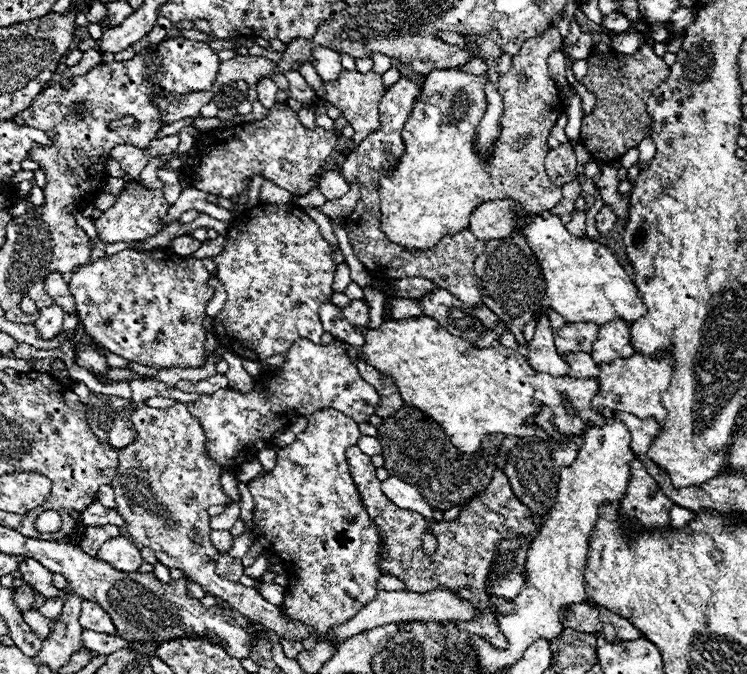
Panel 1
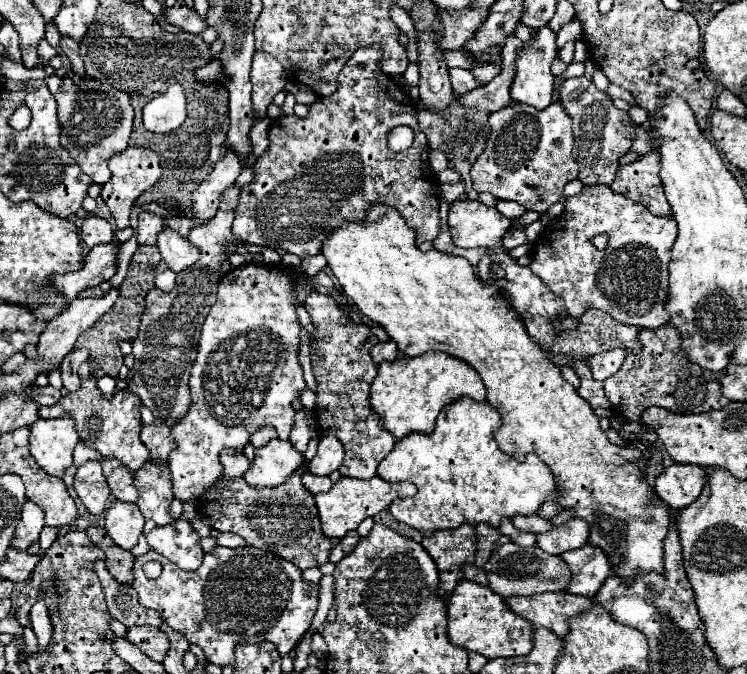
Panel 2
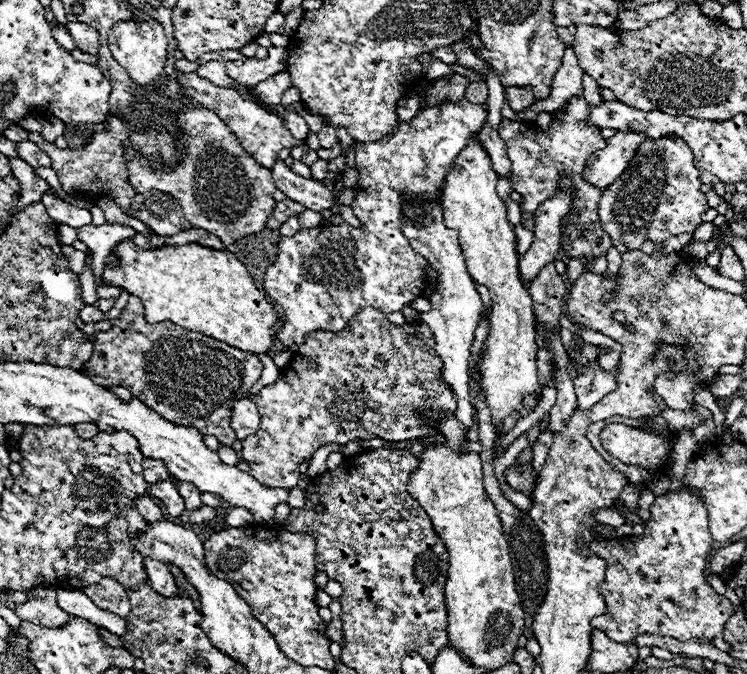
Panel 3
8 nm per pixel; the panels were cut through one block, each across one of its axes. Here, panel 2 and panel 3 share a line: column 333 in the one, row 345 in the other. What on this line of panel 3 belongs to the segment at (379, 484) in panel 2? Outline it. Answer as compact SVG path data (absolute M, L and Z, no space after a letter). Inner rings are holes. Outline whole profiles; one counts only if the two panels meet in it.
M470 136L464 150L454 158L454 164L446 172L440 198L444 224L458 232L458 242L470 276L476 284L486 286L492 298L490 332L480 370L494 424L520 408L524 394L542 396L536 370L538 344L532 298L520 280L514 226L506 218L506 204L496 194L496 180L498 176L490 166L490 158L482 148L482 142Z

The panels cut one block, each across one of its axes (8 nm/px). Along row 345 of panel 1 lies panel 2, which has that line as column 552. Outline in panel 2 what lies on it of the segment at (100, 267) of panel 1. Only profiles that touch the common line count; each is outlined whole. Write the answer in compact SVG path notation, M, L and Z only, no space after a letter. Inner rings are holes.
M512 100L510 106L492 112L488 118L488 140L482 156L472 164L470 176L476 192L490 192L498 200L514 200L526 210L544 214L560 200L564 186L578 176L578 164L572 158L572 122L560 100L544 110Z

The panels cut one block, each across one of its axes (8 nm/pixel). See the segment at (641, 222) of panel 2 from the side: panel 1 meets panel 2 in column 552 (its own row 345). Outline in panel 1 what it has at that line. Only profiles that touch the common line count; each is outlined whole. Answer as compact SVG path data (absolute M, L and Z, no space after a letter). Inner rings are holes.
M260 202L254 208L234 214L226 230L226 244L214 258L216 278L224 284L228 302L214 316L214 334L220 346L240 358L262 362L274 354L284 354L298 338L320 342L324 334L318 316L320 304L332 296L334 262L330 244L322 238L320 228L300 208L290 204Z

